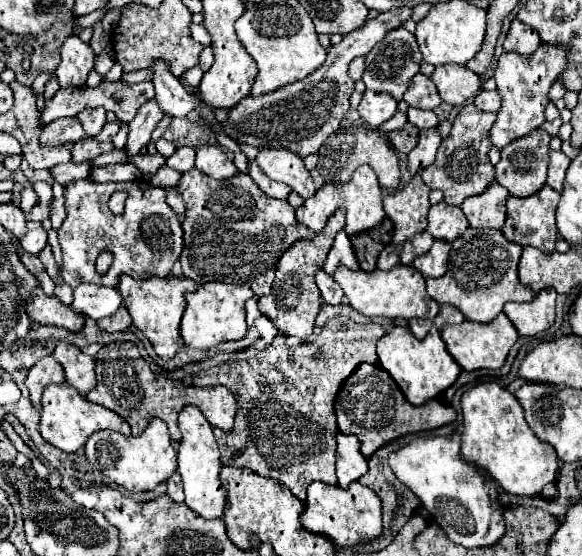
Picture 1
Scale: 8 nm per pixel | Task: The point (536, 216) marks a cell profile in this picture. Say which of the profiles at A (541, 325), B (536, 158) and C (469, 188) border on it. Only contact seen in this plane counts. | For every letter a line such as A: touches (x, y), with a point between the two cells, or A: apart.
A: apart
B: touches (528, 195)
C: apart

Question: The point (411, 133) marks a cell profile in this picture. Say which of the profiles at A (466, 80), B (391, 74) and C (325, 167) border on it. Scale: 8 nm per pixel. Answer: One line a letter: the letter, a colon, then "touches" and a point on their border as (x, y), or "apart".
A: apart
B: apart
C: touches (391, 145)

